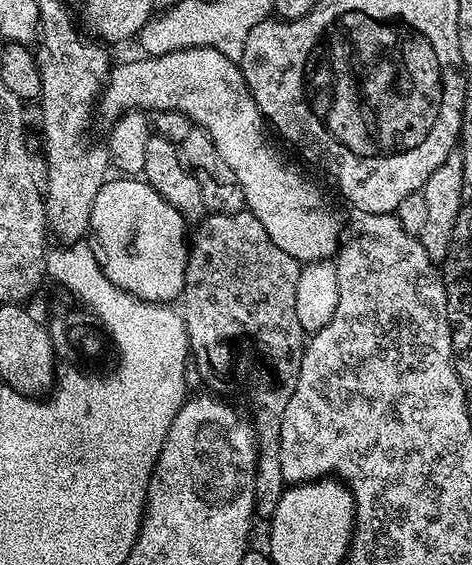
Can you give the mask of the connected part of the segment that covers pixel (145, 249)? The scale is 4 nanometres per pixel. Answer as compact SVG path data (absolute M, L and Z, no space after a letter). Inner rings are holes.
M118 177L119 180L106 181L95 198L92 207L90 227L96 234L102 254L102 271L110 282L117 288L131 293L138 300L149 303L170 303L172 299L180 297L184 291L185 270L188 260L189 246L187 236L185 240L185 227L187 222L177 208L171 207L156 190L139 178Z

